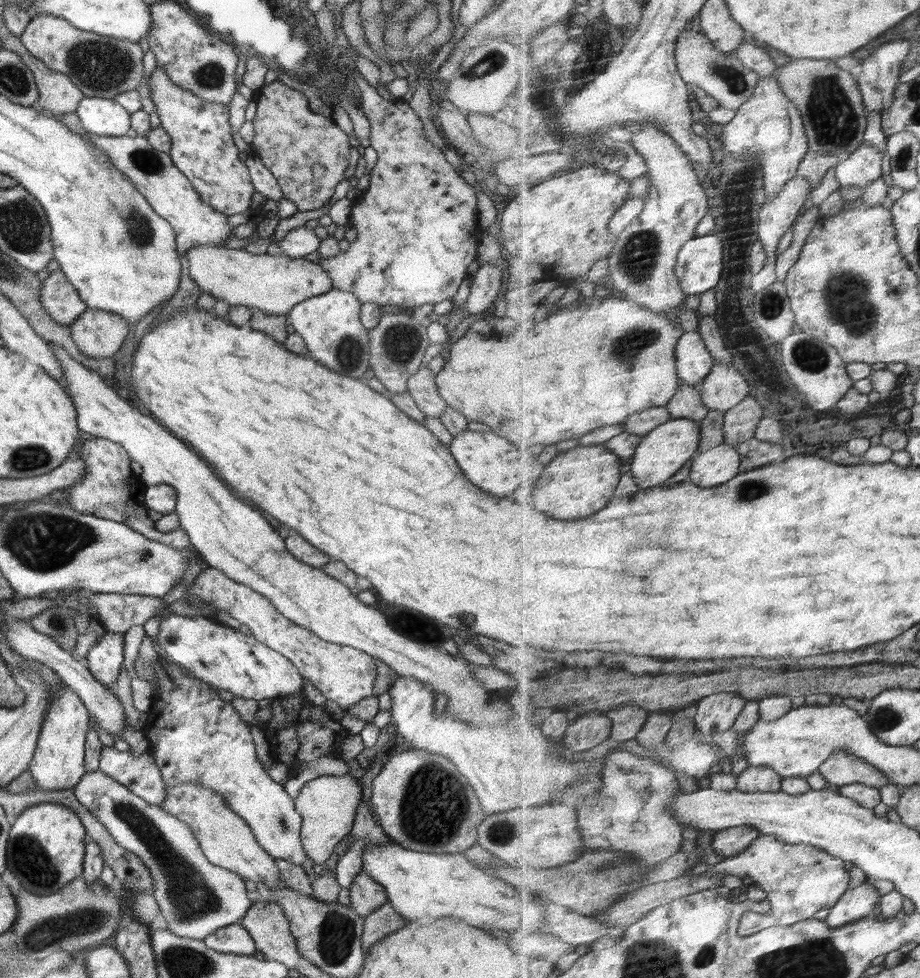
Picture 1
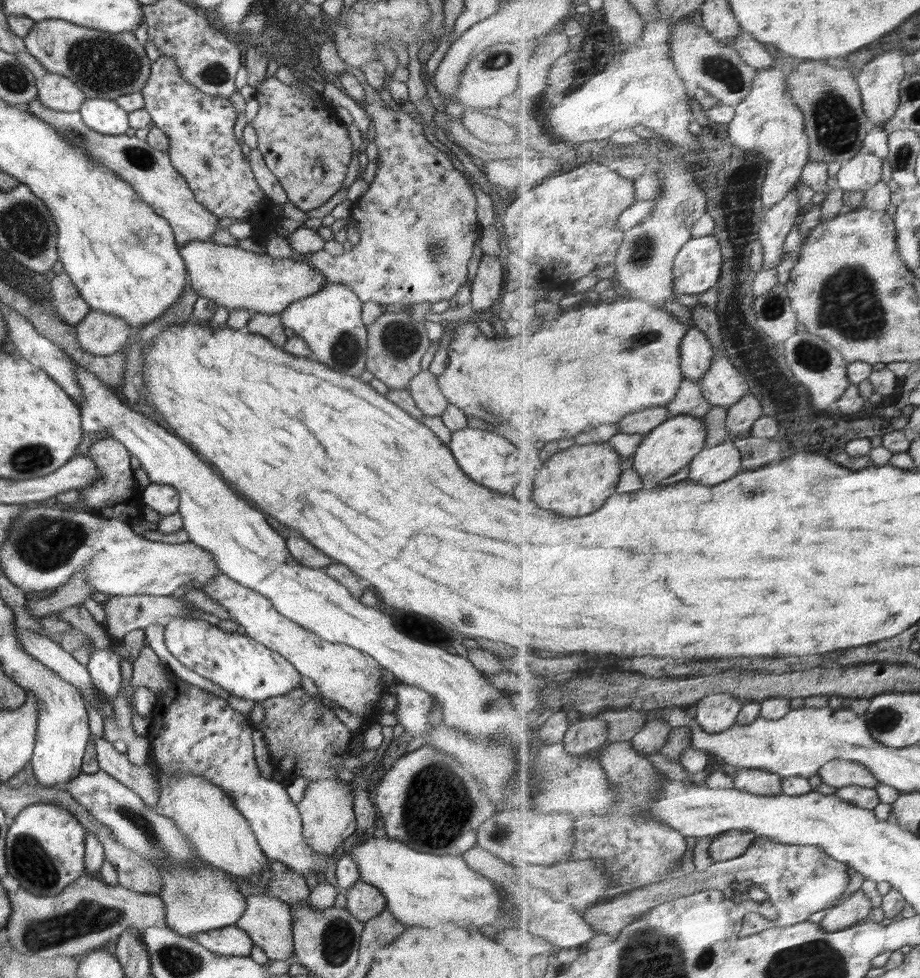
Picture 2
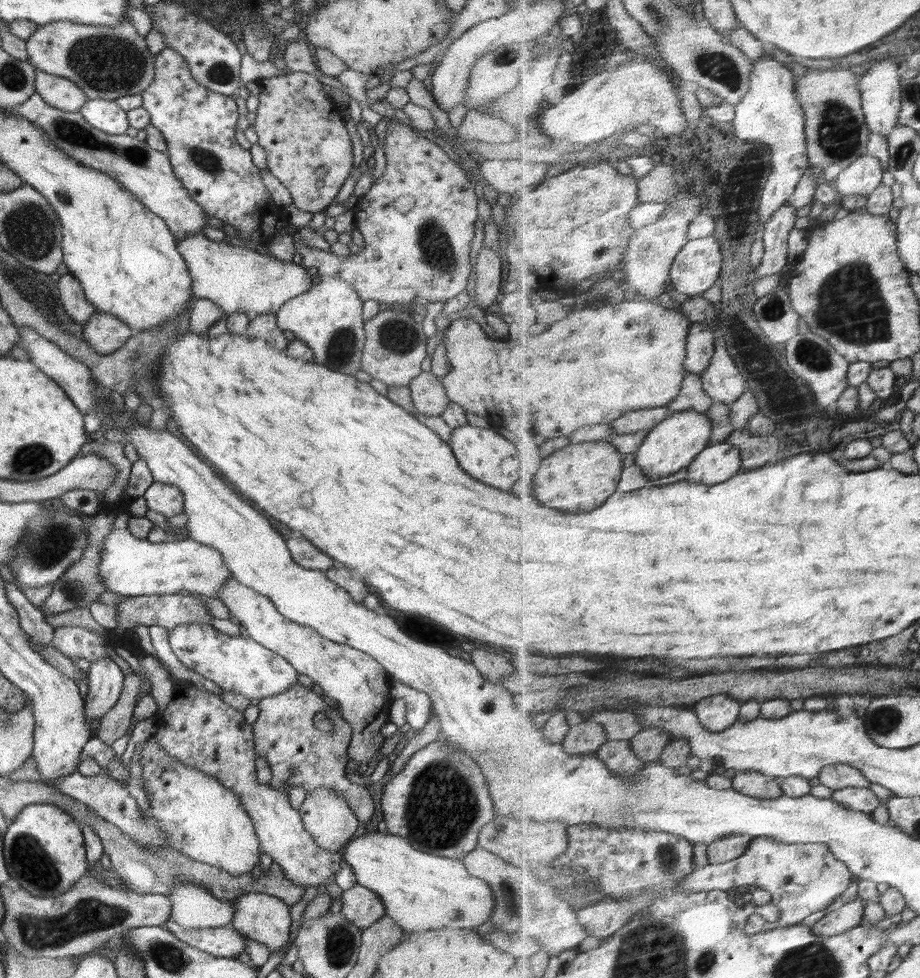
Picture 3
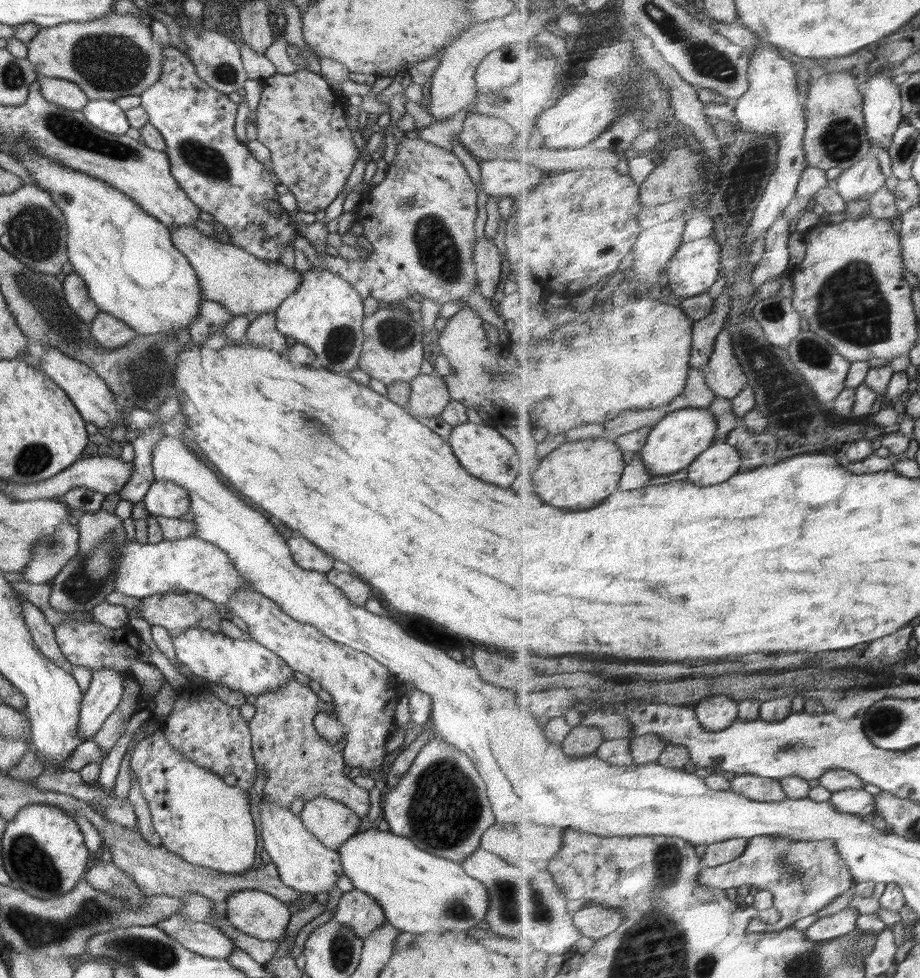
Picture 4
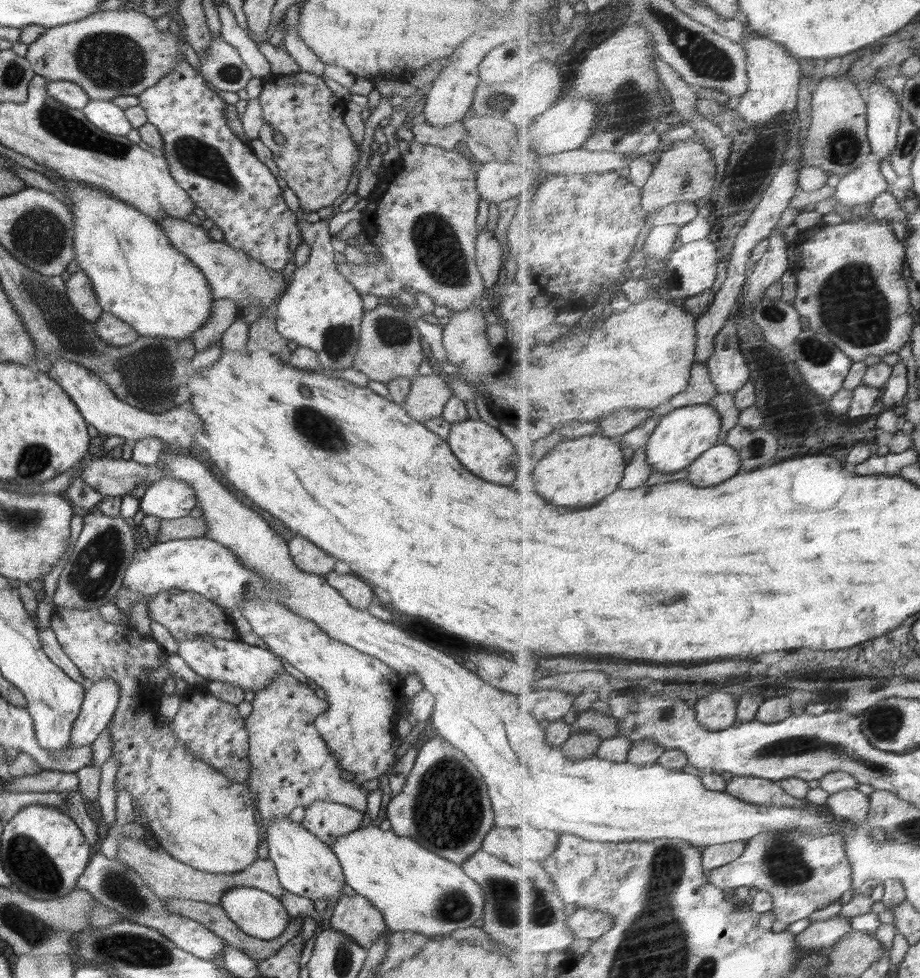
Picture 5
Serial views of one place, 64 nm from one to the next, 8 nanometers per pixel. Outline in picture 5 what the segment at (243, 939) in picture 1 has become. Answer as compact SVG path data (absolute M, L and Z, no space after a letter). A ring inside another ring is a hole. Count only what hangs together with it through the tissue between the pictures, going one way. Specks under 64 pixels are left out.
M96 854L90 860L84 873L78 878L76 889L82 889L90 893L100 905L108 907L116 913L120 913L126 921L140 926L156 929L162 936L174 942L178 948L202 958L204 960L213 960L216 955L224 956L224 939L216 936L216 933L210 932L204 925L184 917L183 915L170 914L164 908L164 901L161 901L150 888L148 884L128 866L124 866L118 858L106 858L102 854Z

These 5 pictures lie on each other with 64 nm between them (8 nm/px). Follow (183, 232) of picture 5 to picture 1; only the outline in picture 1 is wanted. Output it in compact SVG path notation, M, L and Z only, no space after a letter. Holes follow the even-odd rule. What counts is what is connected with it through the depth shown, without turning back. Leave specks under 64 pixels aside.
M193 246L186 251L187 273L201 292L225 300L230 306L260 309L270 315L287 315L293 306L307 298L332 290L328 273L317 263L284 255L255 255L245 249L218 246Z

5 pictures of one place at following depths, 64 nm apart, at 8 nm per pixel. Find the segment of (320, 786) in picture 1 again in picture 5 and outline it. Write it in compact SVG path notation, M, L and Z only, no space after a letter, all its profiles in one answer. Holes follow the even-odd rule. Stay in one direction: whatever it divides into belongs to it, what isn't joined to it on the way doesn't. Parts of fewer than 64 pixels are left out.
M316 800L305 807L303 827L315 834L321 842L331 847L338 842L337 838L359 828L363 814L344 804Z

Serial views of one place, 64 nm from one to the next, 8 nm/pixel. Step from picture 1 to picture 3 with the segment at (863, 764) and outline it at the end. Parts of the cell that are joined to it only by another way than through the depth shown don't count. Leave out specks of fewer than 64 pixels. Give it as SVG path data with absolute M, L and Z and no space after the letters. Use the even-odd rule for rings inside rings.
M832 764L823 770L821 783L833 789L842 790L850 786L871 788L874 784L859 768L851 764Z

